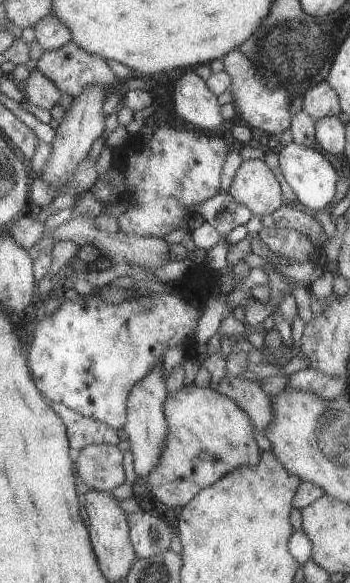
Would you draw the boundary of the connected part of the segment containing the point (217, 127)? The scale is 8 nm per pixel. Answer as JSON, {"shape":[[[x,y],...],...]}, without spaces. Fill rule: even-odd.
{"shape":[[[195,70],[183,74],[173,87],[174,111],[197,129],[215,133],[229,127],[221,117],[221,103],[209,89],[208,81]]]}

